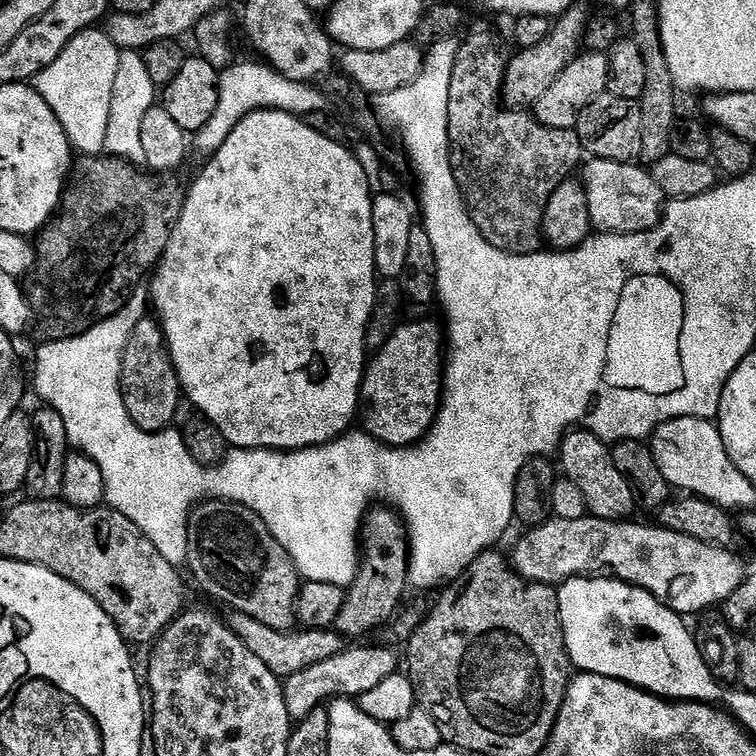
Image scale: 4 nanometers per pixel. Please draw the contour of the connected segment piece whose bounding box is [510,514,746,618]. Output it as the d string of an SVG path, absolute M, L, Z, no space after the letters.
M591 514L573 520L549 518L543 524L527 529L528 532L510 552L510 563L525 580L536 584L559 586L571 576L589 574L611 574L615 579L625 580L661 600L667 608L673 608L681 616L691 617L691 612L704 612L716 603L727 602L732 592L740 589L746 579L744 564L735 556L735 551L719 548L717 544L707 544L698 538L678 534L669 528L661 528L655 523L632 524L631 519L603 520Z

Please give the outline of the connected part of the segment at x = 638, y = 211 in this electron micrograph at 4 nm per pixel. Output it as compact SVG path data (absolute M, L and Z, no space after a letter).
M595 158L589 159L587 164L583 169L582 183L590 206L593 229L604 234L631 234L649 232L660 223L666 211L666 197L651 171L635 163L619 164Z

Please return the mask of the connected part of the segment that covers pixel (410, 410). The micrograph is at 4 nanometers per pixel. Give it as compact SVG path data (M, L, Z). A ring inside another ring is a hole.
M408 324L396 329L396 333L392 335L386 342L386 346L382 346L373 356L376 356L367 361L364 370L364 385L360 387L360 406L358 409L359 415L364 416L363 431L367 432L374 440L379 440L382 444L387 444L389 448L407 448L415 446L427 437L432 430L432 425L436 422L436 414L440 411L442 403L442 389L446 379L446 344L440 341L440 328L436 324L432 324L427 328L424 324Z

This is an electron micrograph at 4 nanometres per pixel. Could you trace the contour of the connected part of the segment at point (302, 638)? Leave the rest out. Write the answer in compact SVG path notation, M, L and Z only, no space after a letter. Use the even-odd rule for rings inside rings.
M238 611L231 613L230 627L234 634L254 654L254 658L260 659L266 665L266 670L270 670L281 678L293 676L298 670L304 670L318 662L324 662L326 658L334 658L334 654L344 651L346 647L345 637L335 630L327 628L304 628L303 630L274 630L270 626L262 626L250 614L242 614Z

